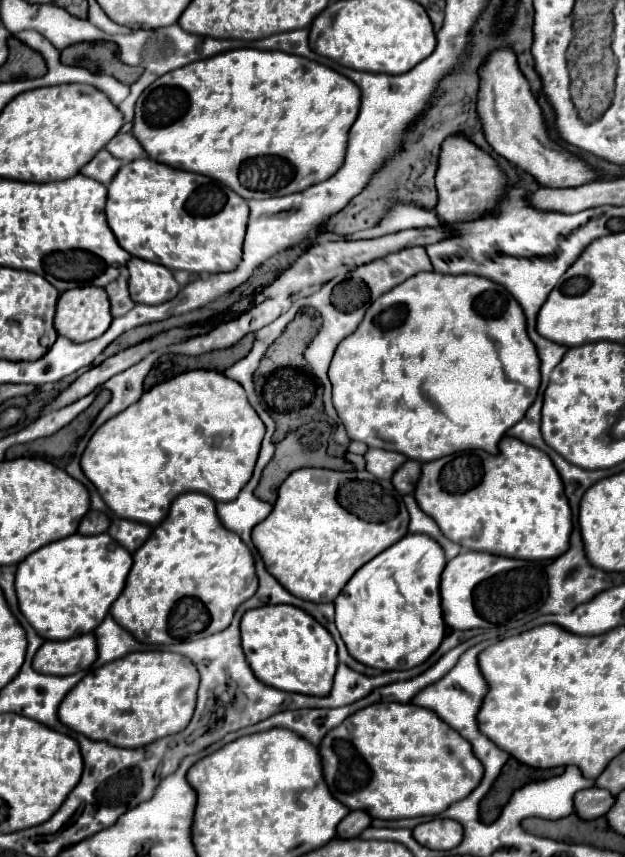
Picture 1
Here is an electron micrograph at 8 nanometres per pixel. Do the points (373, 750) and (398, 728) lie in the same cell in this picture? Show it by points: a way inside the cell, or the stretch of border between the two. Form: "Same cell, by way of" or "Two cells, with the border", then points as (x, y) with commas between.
Same cell, by way of (381, 734)

